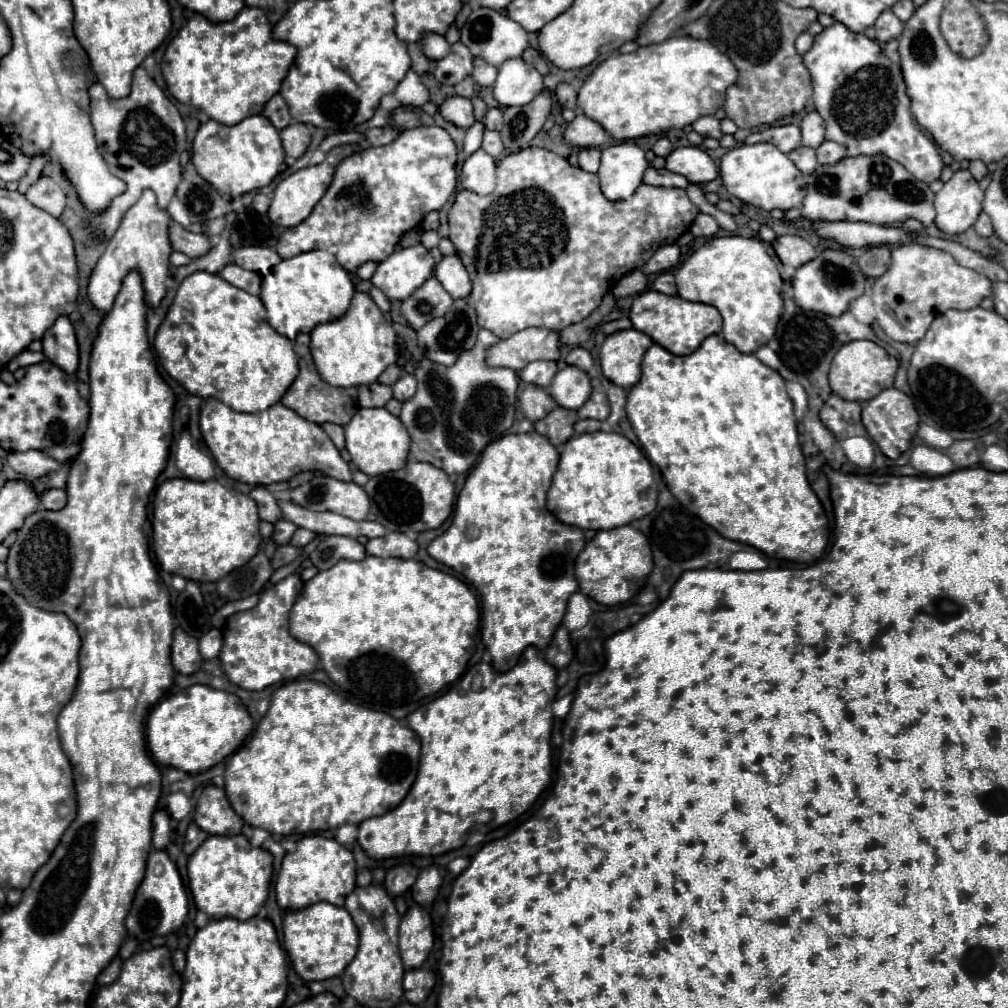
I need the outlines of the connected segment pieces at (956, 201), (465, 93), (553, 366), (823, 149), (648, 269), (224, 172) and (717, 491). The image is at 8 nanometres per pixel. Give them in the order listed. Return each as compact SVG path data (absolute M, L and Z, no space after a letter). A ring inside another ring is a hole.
M957 170L935 194L935 226L943 234L961 234L971 228L981 212L983 190L969 170Z
M469 76L469 78L461 80L461 82L455 86L455 94L457 94L457 96L463 96L463 98L473 98L473 96L475 96L475 82L473 82L473 78Z
M535 360L535 362L529 362L523 370L521 370L521 380L523 382L533 382L537 386L543 386L547 388L553 380L553 376L557 374L557 362L553 360Z
M825 140L819 148L817 148L817 160L821 164L833 164L833 162L839 162L841 158L847 156L847 148L839 142L831 142L831 140Z
M669 244L669 246L661 246L653 258L641 268L645 270L645 274L653 274L653 272L663 272L663 270L671 270L679 264L679 246L677 244Z
M249 116L235 126L225 126L215 120L201 124L193 138L191 160L201 178L205 178L217 192L231 198L259 190L279 174L285 152L281 146L279 132L265 116Z
M713 334L713 336L705 338L705 342L689 356L675 356L669 350L661 348L659 344L653 344L645 352L641 368L643 368L643 376L631 388L631 392L627 396L627 416L629 416L629 422L635 430L641 446L645 448L647 458L655 466L659 466L669 492L687 510L693 510L693 514L697 514L705 524L713 526L727 540L737 540L737 542L749 544L755 550L763 552L765 556L779 558L779 560L793 560L793 562L805 562L805 564L813 564L815 560L819 560L825 546L827 546L827 518L825 518L825 512L823 512L819 498L811 490L807 476L805 476L805 458L803 458L801 444L799 444L799 432L797 432L797 420L793 414L793 402L787 396L785 380L779 376L779 372L765 366L761 360L757 360L757 356L739 352L733 344L727 344L721 334Z

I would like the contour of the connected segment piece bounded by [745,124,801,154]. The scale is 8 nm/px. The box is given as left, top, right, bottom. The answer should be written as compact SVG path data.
M787 124L787 126L769 126L763 130L753 132L747 140L747 144L759 144L759 142L769 142L777 146L781 152L791 152L801 144L801 130L797 124Z

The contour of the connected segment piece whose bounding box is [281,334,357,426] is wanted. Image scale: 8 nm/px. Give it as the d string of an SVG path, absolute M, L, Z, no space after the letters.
M299 334L293 342L295 346L295 352L299 356L299 376L295 378L295 382L291 384L291 388L285 392L285 396L281 398L281 402L295 410L299 416L315 422L315 424L323 424L323 422L335 422L339 426L345 426L349 422L349 418L353 418L353 414L357 412L357 388L337 388L337 386L331 386L327 384L315 364L313 364L313 358L311 358L311 352L309 352L309 334Z

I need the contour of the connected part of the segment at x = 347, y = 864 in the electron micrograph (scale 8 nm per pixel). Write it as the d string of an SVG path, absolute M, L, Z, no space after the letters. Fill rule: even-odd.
M303 836L297 842L297 850L285 854L281 872L277 876L275 892L281 908L299 910L315 902L329 902L343 906L347 894L355 888L355 858L353 854L339 844L335 838L327 836Z

